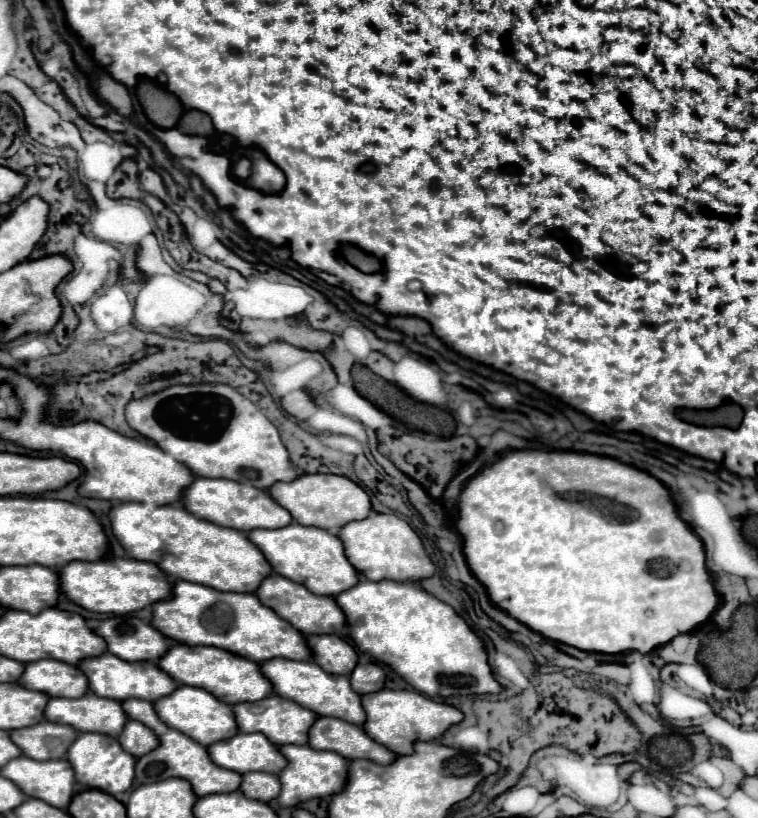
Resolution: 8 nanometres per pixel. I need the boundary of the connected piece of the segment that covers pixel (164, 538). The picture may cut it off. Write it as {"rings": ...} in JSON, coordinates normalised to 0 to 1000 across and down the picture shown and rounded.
{"rings":[[[166,614],[166,616],[150,619],[145,623],[145,636],[148,636],[150,655],[158,660],[158,665],[166,670],[166,675],[174,682],[208,689],[214,694],[214,699],[219,699],[224,707],[272,714],[277,719],[288,719],[296,724],[338,724],[340,716],[346,714],[346,709],[359,702],[359,692],[346,680],[343,670],[335,667],[322,650],[306,648],[306,645],[293,645],[288,641],[277,641],[274,636],[259,633],[237,616],[198,619],[198,616],[187,616],[187,614]]]}

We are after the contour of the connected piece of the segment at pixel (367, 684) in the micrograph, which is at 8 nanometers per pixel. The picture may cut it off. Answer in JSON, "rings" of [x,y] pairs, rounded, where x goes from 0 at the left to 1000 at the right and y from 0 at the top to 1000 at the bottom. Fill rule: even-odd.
{"rings":[[[472,812],[472,817],[462,824],[462,836],[467,846],[472,846],[475,851],[504,844],[507,834],[509,834],[509,822],[499,812],[480,812],[480,814]]]}

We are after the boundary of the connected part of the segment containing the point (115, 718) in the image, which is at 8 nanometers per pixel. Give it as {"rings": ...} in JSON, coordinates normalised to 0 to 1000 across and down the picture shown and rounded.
{"rings":[[[121,846],[108,853],[66,853],[61,863],[61,880],[77,885],[92,885],[103,895],[135,895],[142,900],[156,900],[169,873],[156,856],[140,856]]]}

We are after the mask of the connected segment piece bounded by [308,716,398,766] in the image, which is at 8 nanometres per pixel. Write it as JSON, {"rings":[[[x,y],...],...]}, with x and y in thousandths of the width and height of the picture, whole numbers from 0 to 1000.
{"rings":[[[420,878],[409,890],[406,912],[414,917],[438,917],[459,929],[493,929],[496,934],[517,934],[525,924],[509,912],[493,907],[478,888],[446,880],[446,878]]]}

